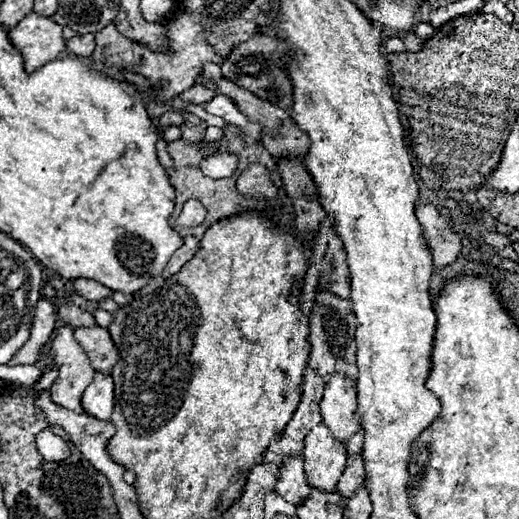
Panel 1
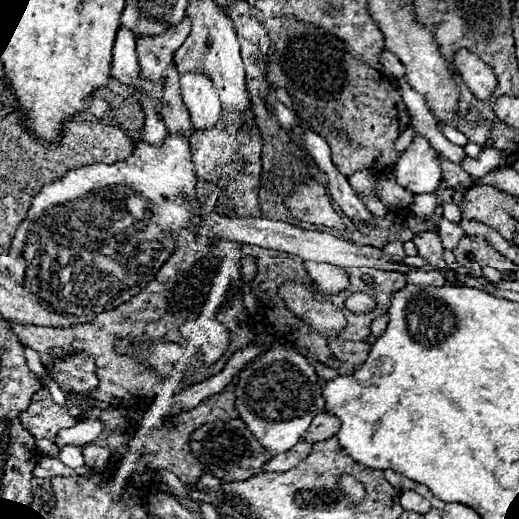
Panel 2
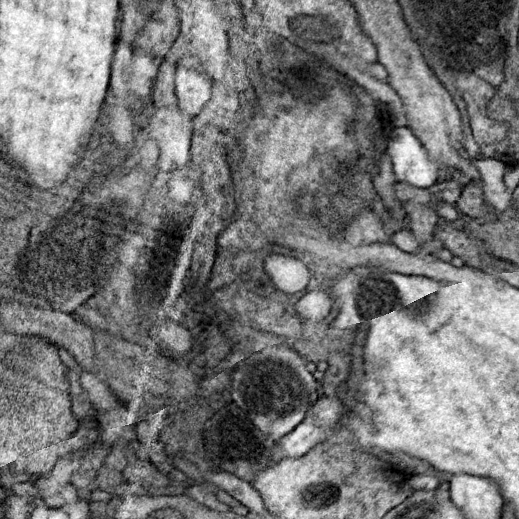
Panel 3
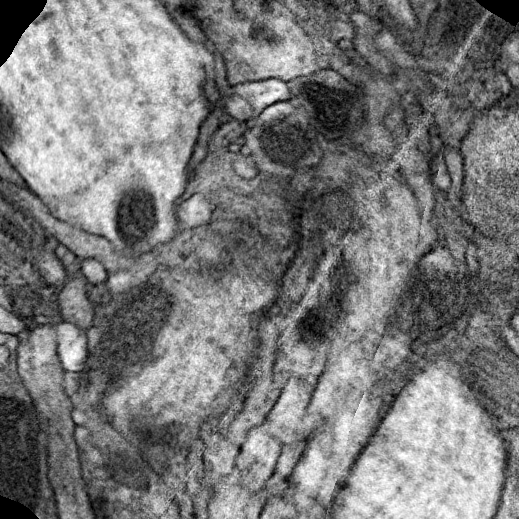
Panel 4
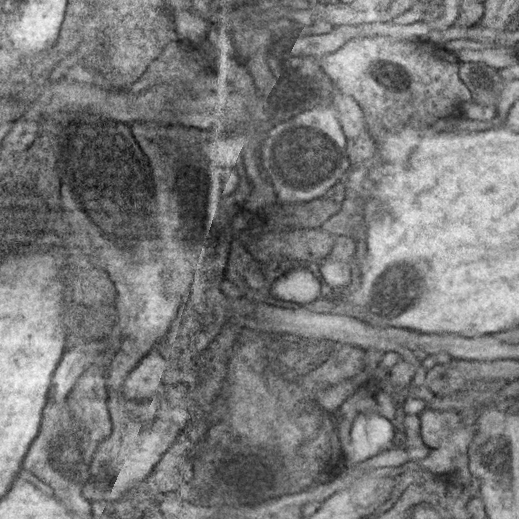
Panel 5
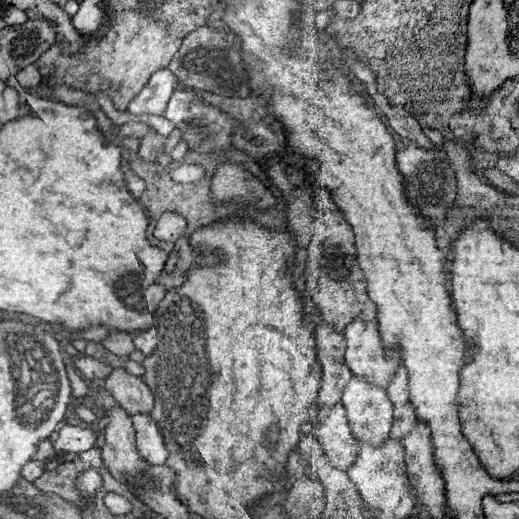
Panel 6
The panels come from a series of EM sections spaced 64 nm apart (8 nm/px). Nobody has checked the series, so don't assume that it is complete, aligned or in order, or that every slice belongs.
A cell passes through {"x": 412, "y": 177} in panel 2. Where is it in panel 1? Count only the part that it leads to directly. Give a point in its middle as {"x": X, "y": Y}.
{"x": 99, "y": 399}

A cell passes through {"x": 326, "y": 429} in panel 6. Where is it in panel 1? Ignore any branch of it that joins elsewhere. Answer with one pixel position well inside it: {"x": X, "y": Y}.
{"x": 291, "y": 485}

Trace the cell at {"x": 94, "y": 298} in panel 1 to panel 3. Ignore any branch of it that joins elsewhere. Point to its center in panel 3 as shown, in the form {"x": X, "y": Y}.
{"x": 403, "y": 239}

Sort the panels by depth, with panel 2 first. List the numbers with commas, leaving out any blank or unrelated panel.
2, 5, 3, 4, 6, 1

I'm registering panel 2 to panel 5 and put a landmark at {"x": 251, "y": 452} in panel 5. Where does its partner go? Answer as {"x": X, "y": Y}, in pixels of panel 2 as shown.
{"x": 309, "y": 90}

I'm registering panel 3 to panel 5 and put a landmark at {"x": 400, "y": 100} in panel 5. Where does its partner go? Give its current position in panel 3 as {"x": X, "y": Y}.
{"x": 337, "y": 475}

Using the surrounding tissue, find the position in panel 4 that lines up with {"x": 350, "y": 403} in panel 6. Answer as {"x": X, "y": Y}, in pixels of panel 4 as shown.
{"x": 245, "y": 450}

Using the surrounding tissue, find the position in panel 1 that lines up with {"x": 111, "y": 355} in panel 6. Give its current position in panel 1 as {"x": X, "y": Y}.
{"x": 87, "y": 303}

